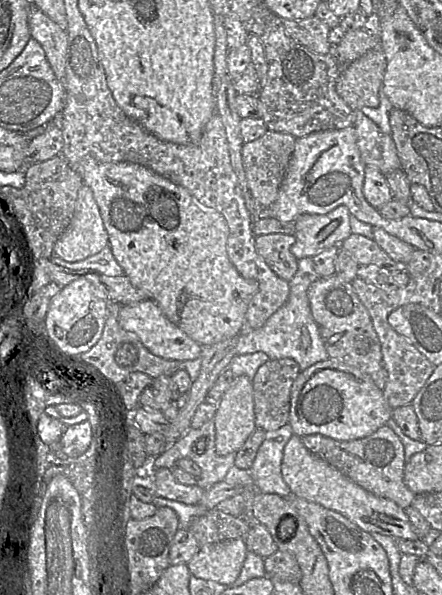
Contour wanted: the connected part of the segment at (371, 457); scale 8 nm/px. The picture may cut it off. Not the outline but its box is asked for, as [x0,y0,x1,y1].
[301,425,416,510]

